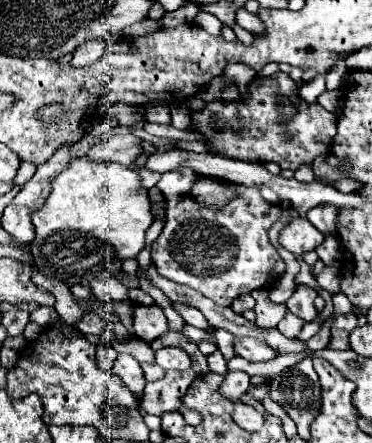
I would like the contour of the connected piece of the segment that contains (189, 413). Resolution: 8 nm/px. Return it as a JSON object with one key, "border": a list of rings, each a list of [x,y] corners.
{"border":[[[189,367],[181,373],[169,373],[165,371],[165,377],[155,381],[155,383],[147,383],[143,397],[139,401],[139,407],[149,413],[149,415],[157,415],[161,417],[163,413],[171,411],[179,411],[187,424],[197,426],[202,421],[201,415],[195,410],[186,408],[181,397],[185,395],[185,391],[189,389],[189,385],[195,379],[195,371]]]}

